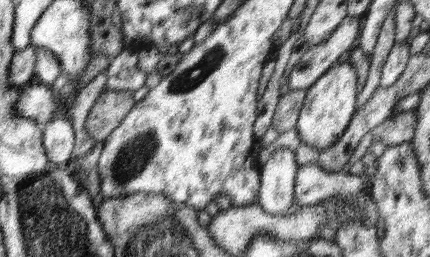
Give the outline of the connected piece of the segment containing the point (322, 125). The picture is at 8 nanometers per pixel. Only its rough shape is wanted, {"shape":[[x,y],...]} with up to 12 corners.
{"shape":[[333,64],[306,92],[295,127],[317,151],[356,112],[355,66]]}

